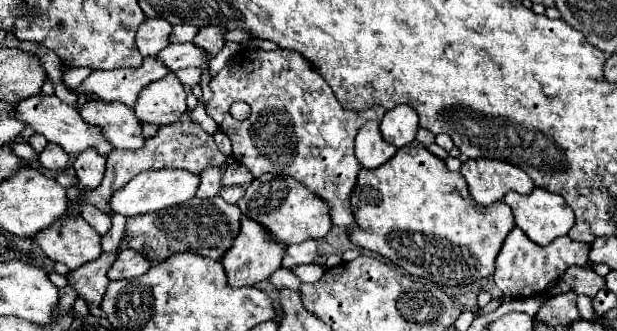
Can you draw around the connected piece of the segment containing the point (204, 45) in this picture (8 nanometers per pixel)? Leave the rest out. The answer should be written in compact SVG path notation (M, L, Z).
M204 27L204 29L200 29L200 33L194 37L194 45L196 47L200 47L200 49L204 49L206 51L206 55L208 55L208 59L212 59L212 57L216 57L216 53L224 47L224 35L226 31L220 31L218 27Z

